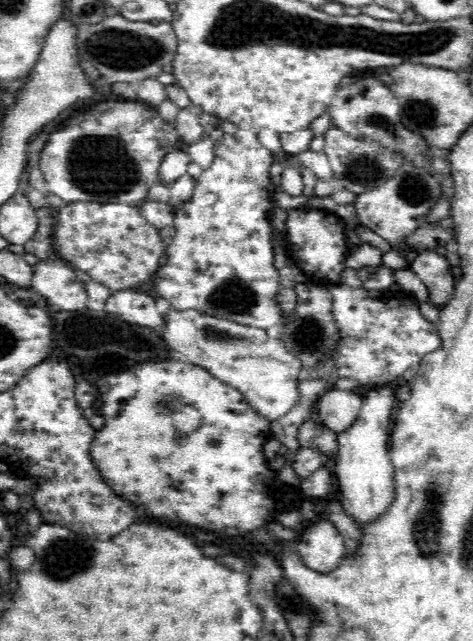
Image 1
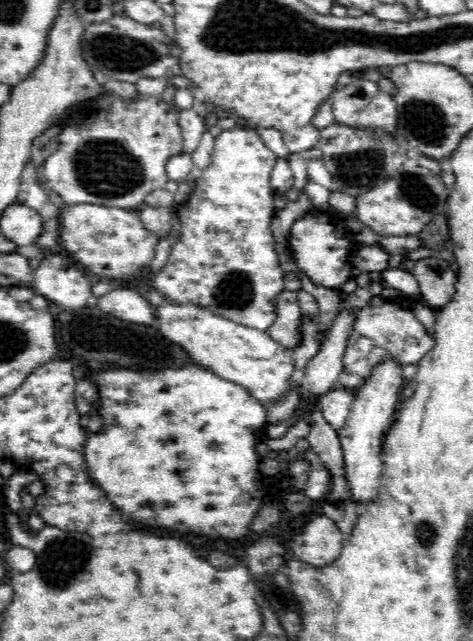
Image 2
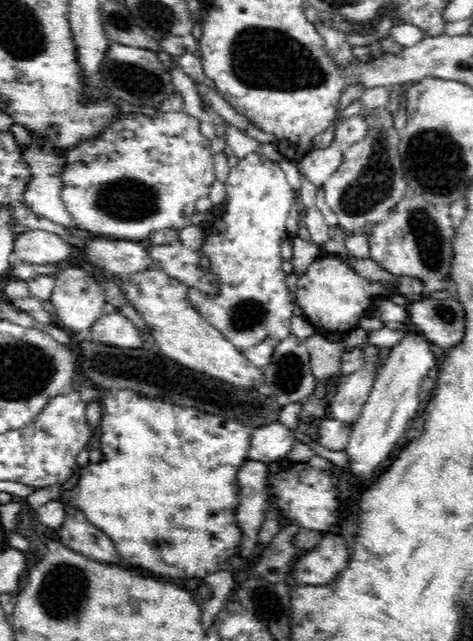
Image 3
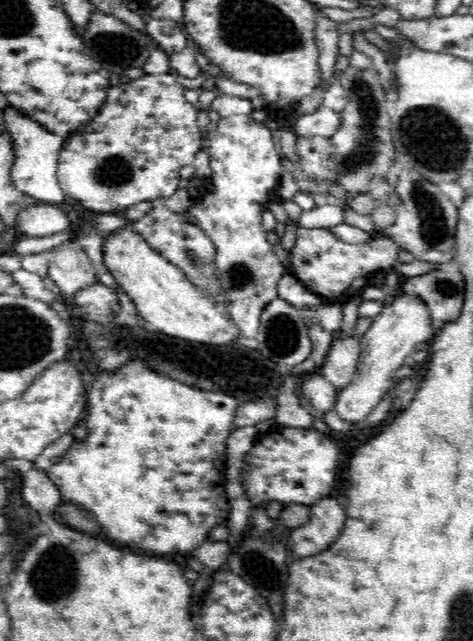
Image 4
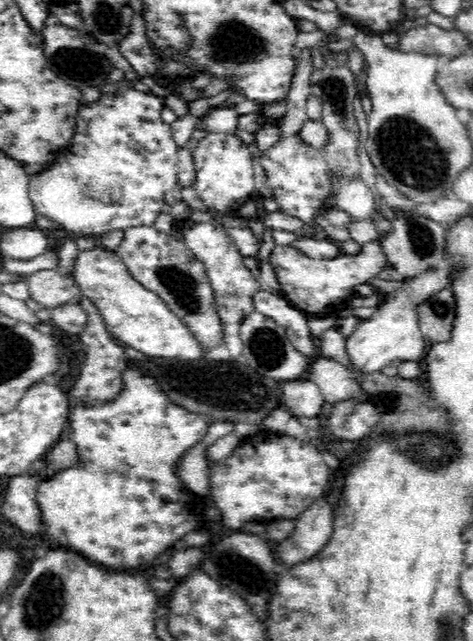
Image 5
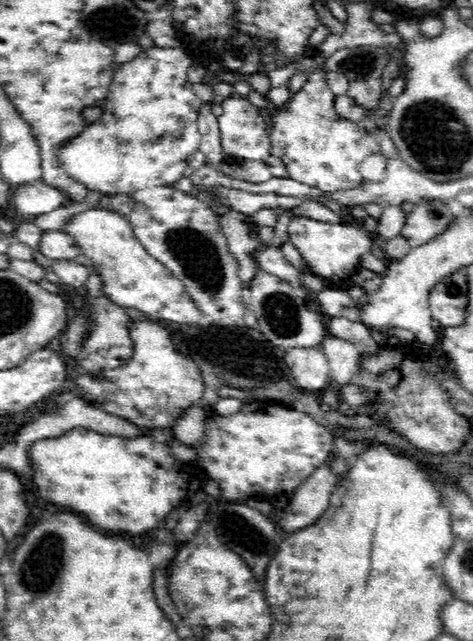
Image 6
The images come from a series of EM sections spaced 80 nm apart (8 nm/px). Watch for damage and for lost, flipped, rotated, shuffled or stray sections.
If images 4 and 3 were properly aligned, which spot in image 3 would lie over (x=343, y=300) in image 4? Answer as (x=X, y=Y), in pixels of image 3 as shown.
(x=349, y=335)

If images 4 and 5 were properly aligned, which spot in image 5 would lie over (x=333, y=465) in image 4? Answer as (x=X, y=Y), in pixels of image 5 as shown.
(x=322, y=474)

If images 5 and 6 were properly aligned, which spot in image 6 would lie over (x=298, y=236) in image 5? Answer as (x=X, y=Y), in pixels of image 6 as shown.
(x=318, y=201)

